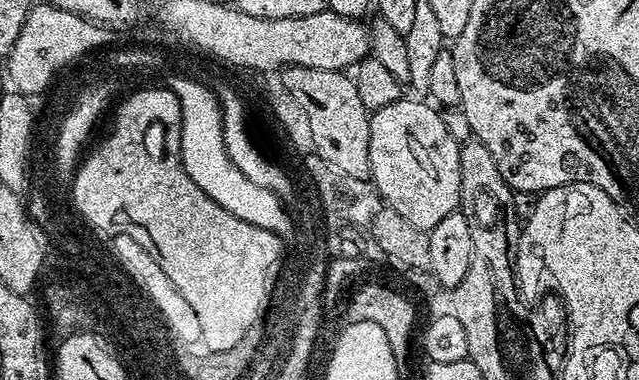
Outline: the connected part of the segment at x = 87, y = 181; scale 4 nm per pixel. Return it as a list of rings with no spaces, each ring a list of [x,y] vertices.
[[[169,87],[142,89],[139,93],[132,94],[119,107],[110,134],[90,154],[88,153],[85,154],[84,160],[77,168],[72,200],[84,207],[87,217],[94,221],[96,225],[107,226],[110,229],[121,229],[123,237],[137,237],[139,243],[146,249],[152,250],[159,267],[164,271],[164,275],[174,285],[174,293],[182,295],[188,301],[188,306],[192,307],[196,313],[196,318],[199,320],[201,344],[206,344],[205,348],[211,353],[229,354],[230,349],[236,347],[236,343],[240,343],[240,339],[244,339],[248,327],[252,327],[252,323],[256,323],[256,319],[266,308],[268,282],[272,276],[274,266],[278,264],[284,253],[284,248],[282,249],[282,245],[284,245],[283,238],[277,237],[272,231],[264,231],[264,227],[256,227],[252,223],[244,223],[244,219],[236,219],[236,215],[232,215],[232,211],[224,211],[224,207],[220,207],[220,203],[216,203],[204,190],[196,187],[196,183],[188,175],[188,171],[182,162],[182,108],[178,102],[177,93],[172,92]]]

